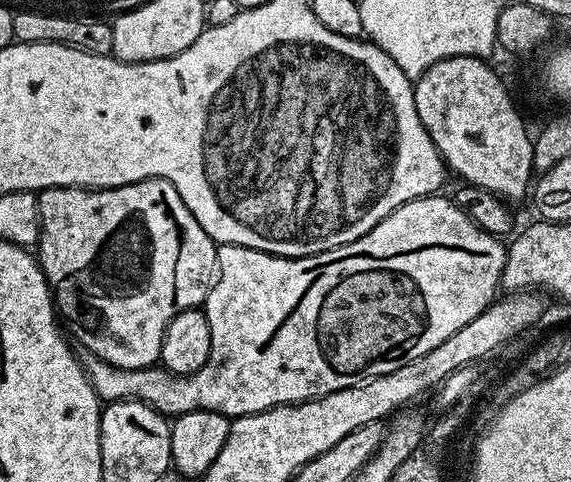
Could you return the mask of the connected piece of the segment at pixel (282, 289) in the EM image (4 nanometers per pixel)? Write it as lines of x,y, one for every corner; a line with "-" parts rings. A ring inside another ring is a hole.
445,194
418,196
417,199
387,214
387,218
383,218
383,222
379,222
370,232
363,234
363,238
355,238
355,242
335,246
314,256
272,256
269,252
260,252
247,246
223,244
217,250
217,275
203,305
205,317
211,326
211,354
194,376
175,376
161,366
151,368
111,366
106,360
99,358
93,350
82,351
83,354
80,353
79,359
81,365
85,367
85,373
95,394
102,402
138,400
151,405
156,412
160,412
166,418
176,418
195,410
222,412
225,416
236,418
250,416
256,412
266,412
269,408
278,408
281,404
302,404
305,400
315,399
316,396
326,396
335,390
361,384
379,374
391,374
391,370
404,366
406,362
412,362
414,358
419,358
419,354
427,354
427,350
435,350
439,342
447,342
447,338
451,338
455,330
467,326
471,318
478,316
483,309
493,303
499,292
506,251
506,245
498,237
487,234
487,230
480,228
456,202
450,197
448,200

